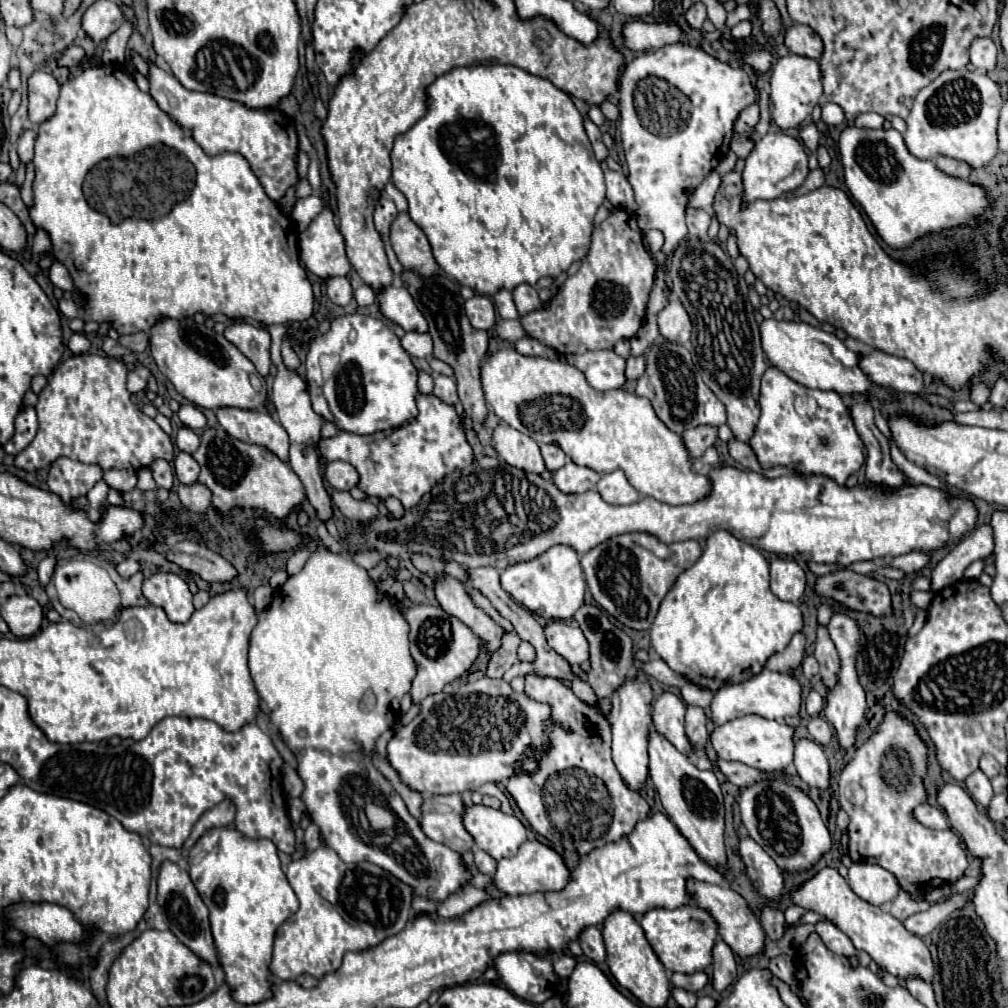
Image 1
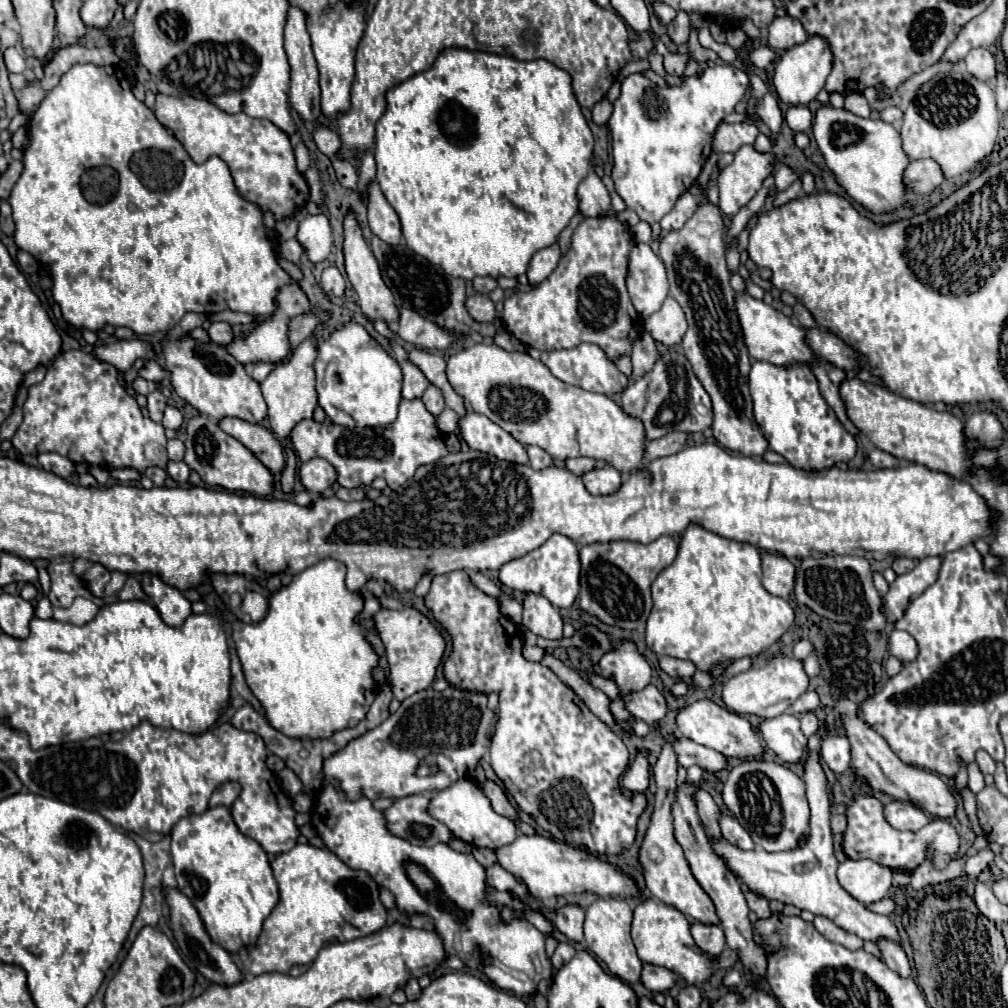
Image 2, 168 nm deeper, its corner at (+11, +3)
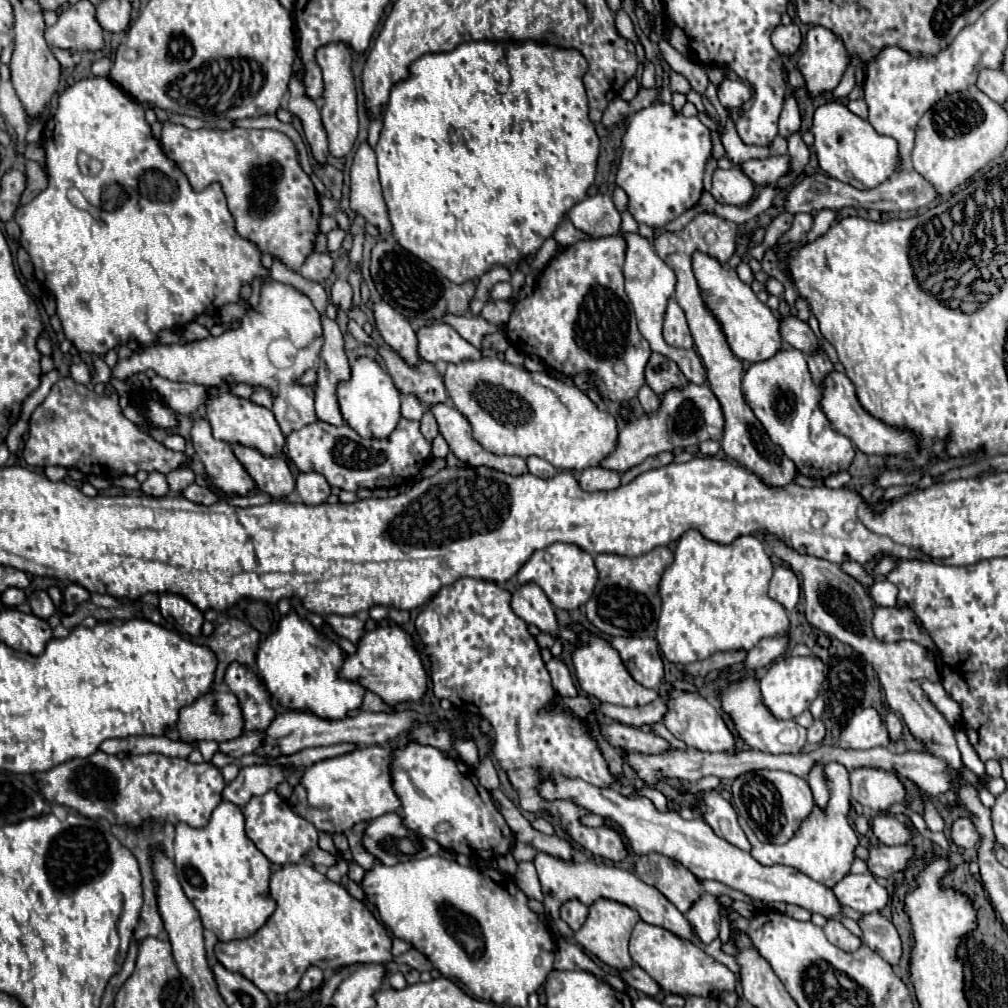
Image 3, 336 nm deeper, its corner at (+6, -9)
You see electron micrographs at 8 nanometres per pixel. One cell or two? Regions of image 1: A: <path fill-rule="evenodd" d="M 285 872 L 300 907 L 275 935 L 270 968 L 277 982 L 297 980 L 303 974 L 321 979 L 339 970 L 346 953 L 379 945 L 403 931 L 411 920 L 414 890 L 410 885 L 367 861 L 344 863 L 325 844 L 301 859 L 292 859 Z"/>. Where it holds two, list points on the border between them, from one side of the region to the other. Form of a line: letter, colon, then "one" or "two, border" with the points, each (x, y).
A: one

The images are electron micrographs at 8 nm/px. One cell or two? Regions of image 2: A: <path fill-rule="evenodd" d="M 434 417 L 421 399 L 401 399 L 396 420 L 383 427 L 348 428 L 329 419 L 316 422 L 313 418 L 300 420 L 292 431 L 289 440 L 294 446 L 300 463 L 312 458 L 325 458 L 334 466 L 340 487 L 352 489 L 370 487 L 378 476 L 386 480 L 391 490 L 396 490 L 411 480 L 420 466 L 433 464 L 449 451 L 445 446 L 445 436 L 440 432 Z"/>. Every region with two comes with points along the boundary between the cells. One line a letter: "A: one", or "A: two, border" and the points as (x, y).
A: one

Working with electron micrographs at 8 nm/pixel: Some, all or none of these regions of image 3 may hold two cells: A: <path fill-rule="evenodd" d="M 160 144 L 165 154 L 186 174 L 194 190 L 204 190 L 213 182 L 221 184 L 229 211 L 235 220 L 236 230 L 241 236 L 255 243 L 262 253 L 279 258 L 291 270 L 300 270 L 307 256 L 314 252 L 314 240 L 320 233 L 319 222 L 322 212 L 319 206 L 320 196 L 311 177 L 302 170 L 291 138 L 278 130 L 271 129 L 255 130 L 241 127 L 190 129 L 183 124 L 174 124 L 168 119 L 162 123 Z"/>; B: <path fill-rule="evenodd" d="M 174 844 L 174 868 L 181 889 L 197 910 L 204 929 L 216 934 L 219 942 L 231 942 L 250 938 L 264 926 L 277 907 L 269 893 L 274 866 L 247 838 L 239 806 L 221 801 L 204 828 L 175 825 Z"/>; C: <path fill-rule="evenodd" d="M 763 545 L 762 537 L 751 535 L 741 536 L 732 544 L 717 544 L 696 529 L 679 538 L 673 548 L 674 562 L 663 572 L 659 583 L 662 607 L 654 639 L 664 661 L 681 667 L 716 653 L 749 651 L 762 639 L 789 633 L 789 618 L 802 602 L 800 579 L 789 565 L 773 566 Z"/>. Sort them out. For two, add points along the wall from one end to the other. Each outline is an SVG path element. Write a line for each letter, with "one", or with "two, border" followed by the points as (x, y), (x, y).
A: one
B: one
C: two, border (774, 566), (767, 592), (770, 597), (780, 603), (790, 614)

